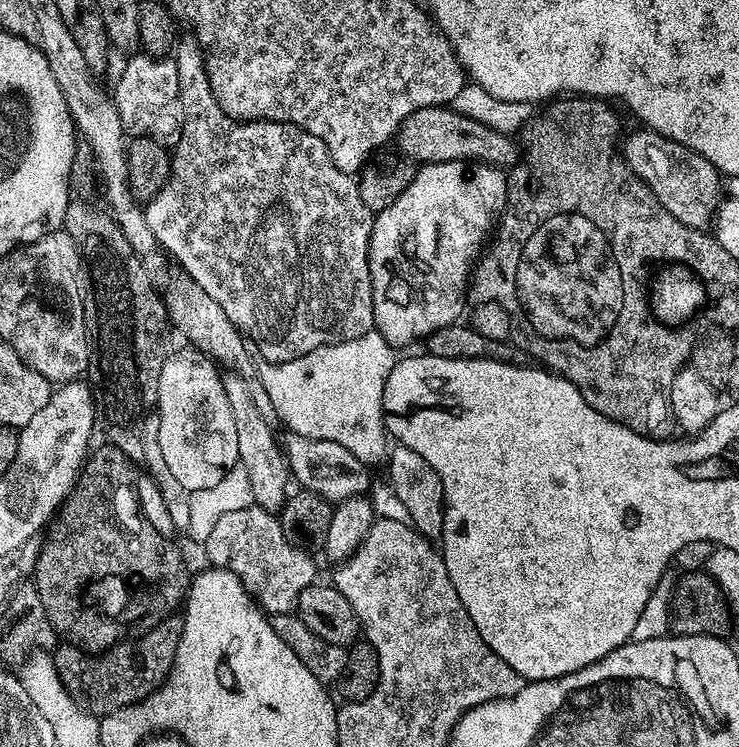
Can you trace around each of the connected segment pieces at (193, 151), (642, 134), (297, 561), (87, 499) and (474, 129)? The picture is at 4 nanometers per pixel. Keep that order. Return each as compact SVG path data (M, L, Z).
M191 34L181 35L174 45L174 59L176 69L178 70L178 90L180 91L180 101L182 102L182 114L184 115L184 124L180 127L180 141L171 149L172 169L170 170L170 178L166 182L166 186L162 186L162 190L152 200L147 201L143 205L146 214L146 226L150 226L150 234L154 234L157 245L161 249L165 248L178 263L181 264L183 275L191 278L194 282L198 282L198 286L202 286L202 290L206 290L206 294L210 294L210 298L214 298L214 302L218 302L218 306L222 306L222 310L226 314L226 318L230 318L230 322L242 333L251 343L256 343L255 351L260 351L259 359L269 364L281 364L282 362L290 362L294 358L302 358L302 354L310 354L310 350L318 350L322 346L330 346L338 342L350 342L354 338L362 338L362 334L373 331L374 328L374 298L372 297L372 279L370 278L370 262L368 261L368 247L370 246L370 234L372 233L372 222L374 214L369 208L362 203L362 198L358 194L358 186L356 185L357 177L351 172L343 172L338 170L338 166L334 166L334 158L330 158L330 154L326 150L326 146L318 138L314 138L314 134L310 134L304 128L299 128L293 124L283 124L282 122L274 122L273 120L233 120L227 116L222 110L222 106L218 104L218 98L214 98L212 87L208 81L208 71L204 65L204 52L200 48L199 42L195 36Z
M639 130L623 137L622 159L634 173L687 226L707 229L713 223L717 208L722 203L722 173L709 160L702 158L685 144L674 142L651 130Z
M246 506L242 510L222 514L214 530L210 530L210 538L202 542L202 548L208 555L207 563L235 574L269 617L292 612L298 602L298 594L318 580L316 564L308 557L311 555L288 541L279 519L265 508Z
M103 447L97 452L95 449L85 459L84 467L76 477L76 485L51 521L48 537L43 537L40 545L40 557L34 573L34 585L45 607L46 618L52 616L57 628L92 647L111 644L125 632L139 631L155 624L179 600L181 593L188 593L190 583L190 571L184 565L179 550L172 545L173 541L158 534L158 530L154 530L154 526L150 526L140 513L133 461L122 454L122 450Z
M442 104L414 110L414 114L410 114L410 118L406 118L397 130L394 144L400 147L401 157L420 166L462 160L493 164L498 169L508 170L522 155L513 137L498 134L498 130L490 130L490 126L482 126L482 122L474 122L474 118L466 118L466 114L458 114L458 110Z

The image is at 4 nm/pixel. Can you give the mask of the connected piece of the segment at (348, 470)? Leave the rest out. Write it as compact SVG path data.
M295 434L285 435L282 449L288 460L288 470L293 481L296 480L301 489L313 492L333 502L349 500L355 496L365 495L368 488L369 465L363 464L346 446L338 446L338 442L326 442L318 438L306 438Z

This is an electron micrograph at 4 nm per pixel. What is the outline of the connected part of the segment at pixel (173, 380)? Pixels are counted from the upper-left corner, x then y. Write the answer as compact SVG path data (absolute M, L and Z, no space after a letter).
M192 346L171 353L162 366L162 378L158 378L156 408L161 418L158 441L163 459L187 492L218 486L237 467L238 433L217 361Z

